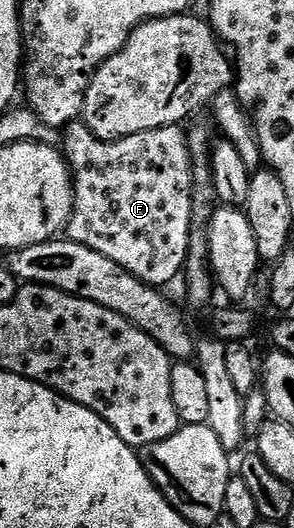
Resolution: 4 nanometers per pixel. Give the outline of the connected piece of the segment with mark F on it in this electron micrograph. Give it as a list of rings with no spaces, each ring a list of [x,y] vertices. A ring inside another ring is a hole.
[[[76,121],[67,124],[65,134],[61,139],[61,150],[67,160],[68,167],[71,168],[71,178],[75,184],[75,208],[71,214],[71,220],[65,228],[66,238],[72,239],[75,243],[85,245],[89,249],[93,249],[97,253],[101,253],[105,257],[109,257],[109,261],[117,261],[117,265],[121,265],[129,273],[133,273],[133,277],[137,277],[142,283],[148,283],[150,287],[166,288],[166,283],[171,283],[175,278],[184,274],[187,266],[187,254],[193,242],[191,236],[191,218],[195,215],[195,198],[197,192],[195,190],[195,169],[191,162],[191,144],[189,142],[188,132],[182,126],[162,127],[161,129],[153,129],[145,133],[137,133],[130,135],[124,139],[110,140],[99,139],[95,134],[87,128],[86,123]]]

